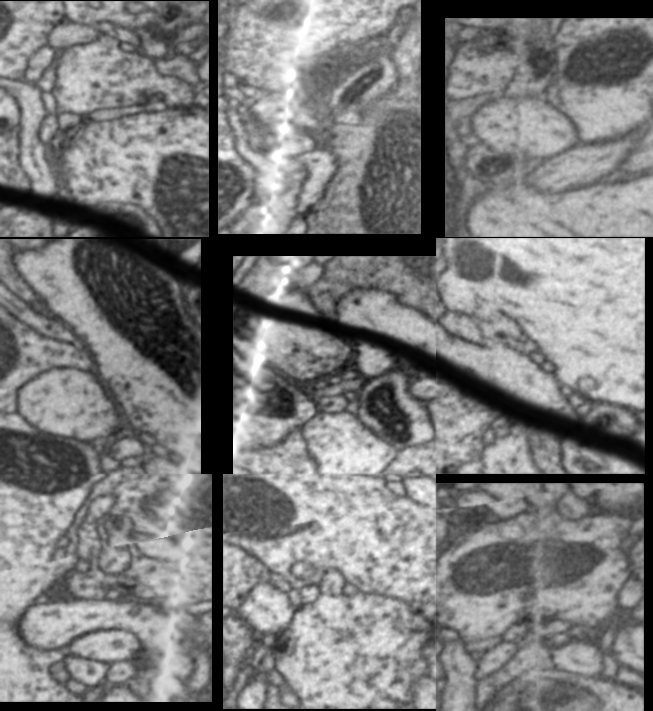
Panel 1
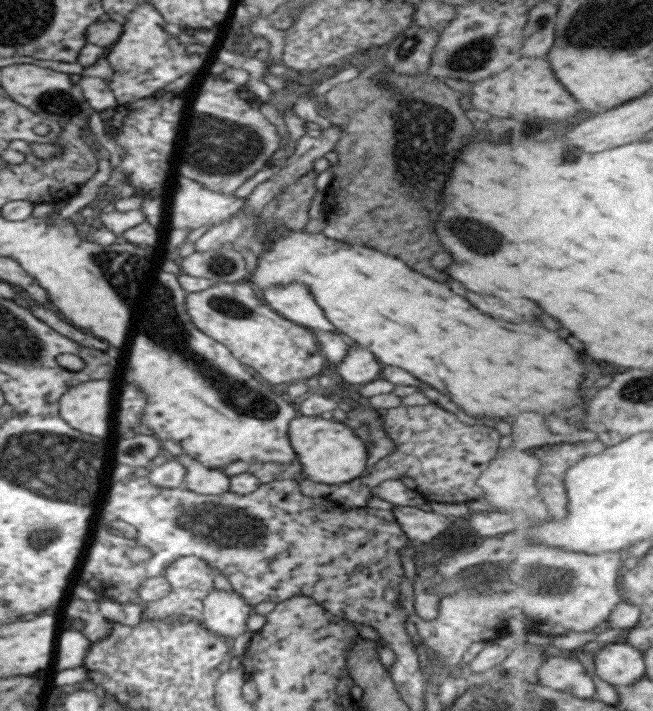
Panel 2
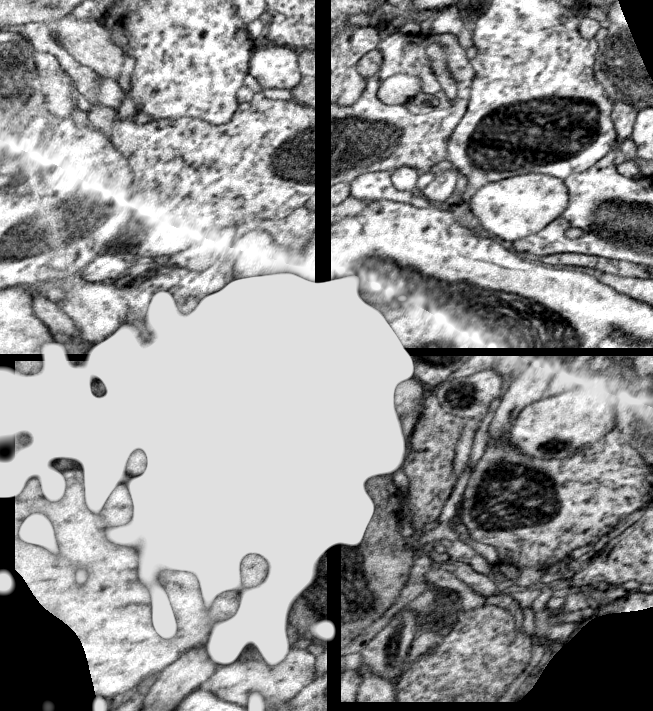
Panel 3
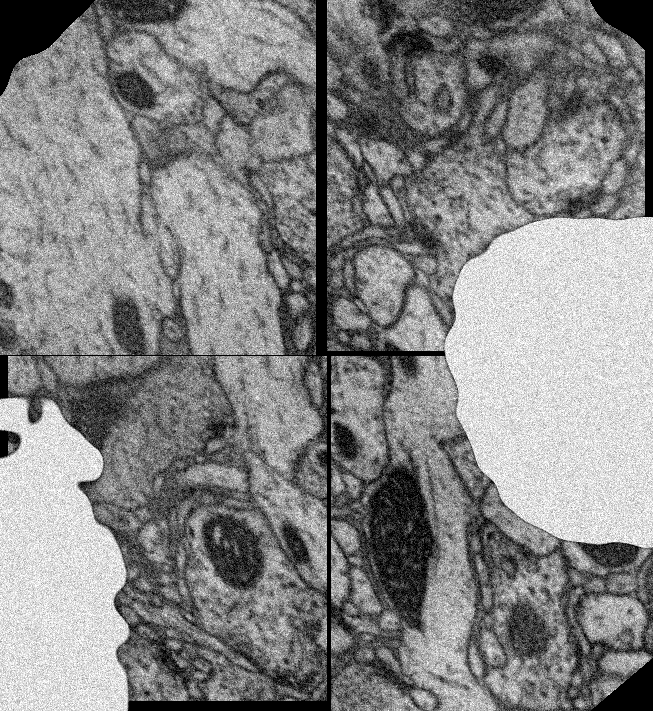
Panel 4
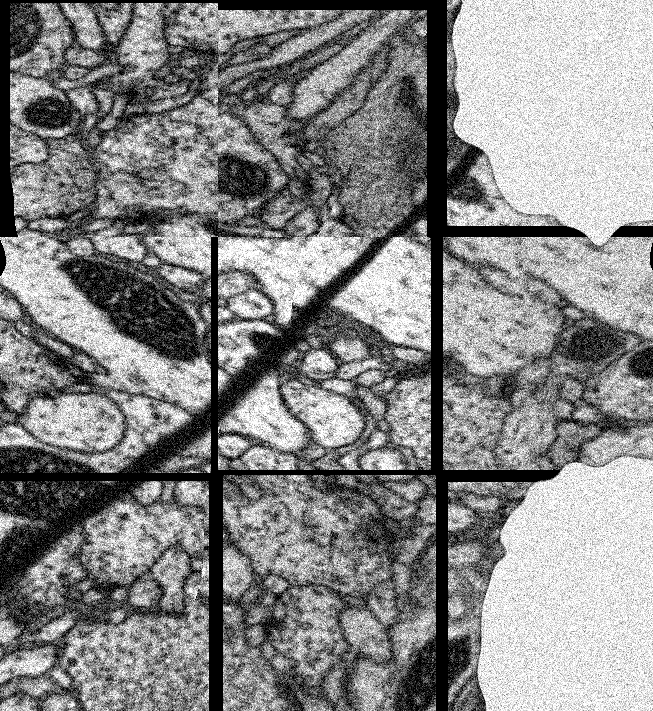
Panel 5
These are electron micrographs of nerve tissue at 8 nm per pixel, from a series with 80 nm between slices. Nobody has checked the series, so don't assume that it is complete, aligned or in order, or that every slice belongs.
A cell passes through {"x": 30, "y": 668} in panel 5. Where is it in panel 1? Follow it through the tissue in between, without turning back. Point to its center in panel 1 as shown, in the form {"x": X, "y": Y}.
{"x": 107, "y": 646}

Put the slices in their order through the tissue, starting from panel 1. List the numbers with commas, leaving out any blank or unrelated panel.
1, 3, 2, 4, 5

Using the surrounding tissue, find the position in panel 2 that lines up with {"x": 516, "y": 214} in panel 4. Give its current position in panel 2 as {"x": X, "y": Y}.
{"x": 290, "y": 591}

